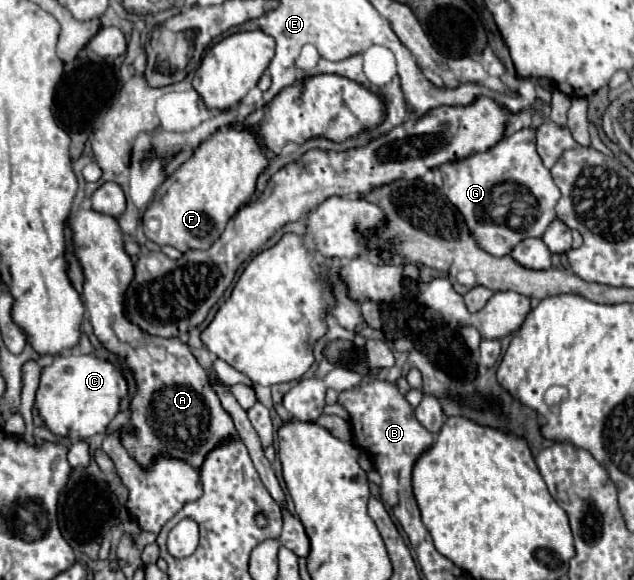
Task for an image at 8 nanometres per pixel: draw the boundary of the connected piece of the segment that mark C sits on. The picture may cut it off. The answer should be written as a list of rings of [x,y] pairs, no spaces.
[[[69,354],[57,356],[53,364],[41,370],[35,408],[51,434],[69,440],[85,440],[93,434],[105,432],[109,422],[119,412],[119,404],[125,394],[127,382],[111,362],[105,362],[93,354]]]

